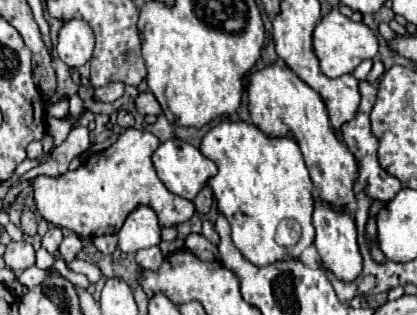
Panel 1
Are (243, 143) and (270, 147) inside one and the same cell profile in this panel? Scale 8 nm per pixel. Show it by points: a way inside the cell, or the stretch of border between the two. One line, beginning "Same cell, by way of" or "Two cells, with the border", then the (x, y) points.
Same cell, by way of (256, 146)

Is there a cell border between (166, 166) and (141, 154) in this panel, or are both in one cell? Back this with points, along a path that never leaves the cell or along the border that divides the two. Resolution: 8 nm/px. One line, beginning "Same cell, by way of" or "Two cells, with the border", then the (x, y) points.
Two cells, with the border (160, 143), (159, 148), (155, 150), (152, 157), (157, 176), (173, 194), (193, 201)

